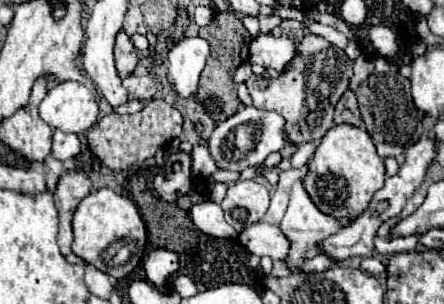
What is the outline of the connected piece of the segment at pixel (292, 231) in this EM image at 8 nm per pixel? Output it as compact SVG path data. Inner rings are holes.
M299 180L295 182L295 187L291 189L291 199L289 199L287 213L285 213L283 221L279 223L281 233L289 239L289 253L287 253L287 257L283 259L283 263L285 263L289 269L301 267L305 261L309 261L309 259L317 257L319 253L323 253L321 243L323 243L329 235L333 235L333 233L337 233L339 229L343 229L347 223L349 223L347 217L331 217L331 215L321 213L321 211L317 209L317 205L311 201L309 193L305 191L302 181Z

